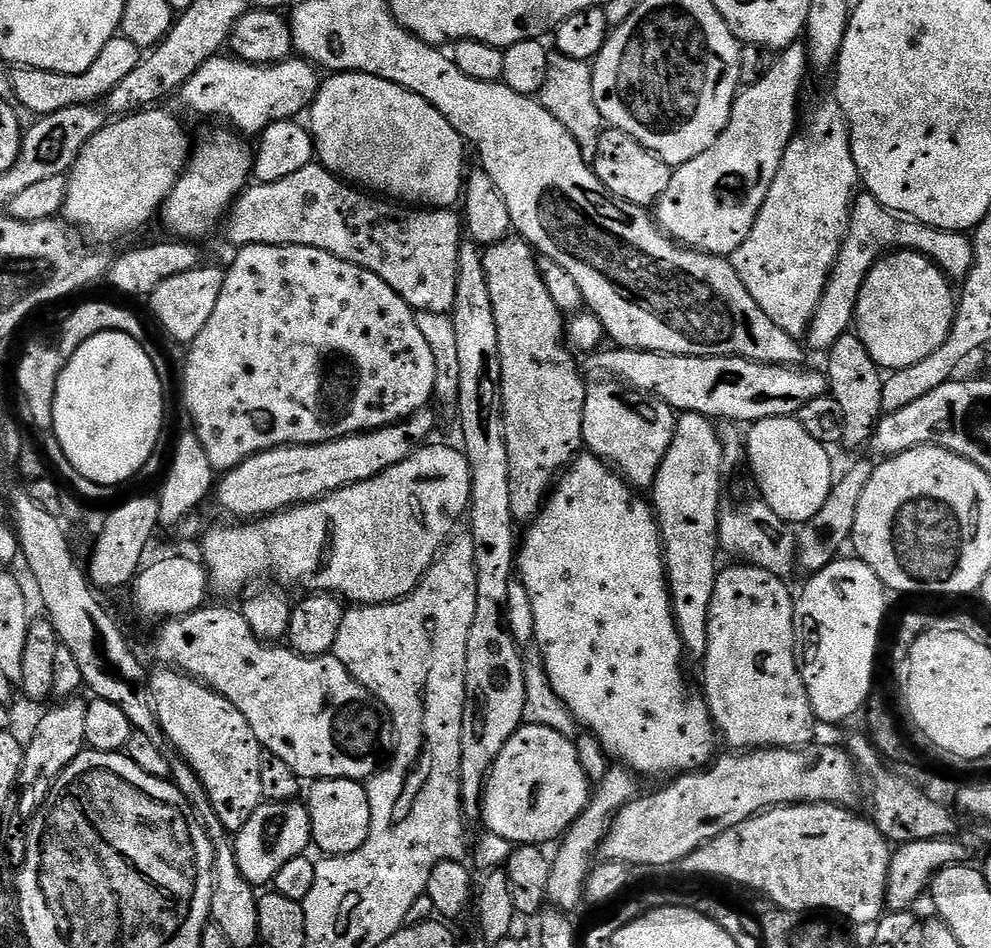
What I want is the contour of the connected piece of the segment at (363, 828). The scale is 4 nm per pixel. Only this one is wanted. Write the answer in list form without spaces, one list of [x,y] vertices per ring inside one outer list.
[[[322,778],[311,781],[306,788],[306,803],[312,827],[311,843],[321,848],[324,856],[345,856],[370,834],[370,798],[368,789],[359,780],[346,778]]]

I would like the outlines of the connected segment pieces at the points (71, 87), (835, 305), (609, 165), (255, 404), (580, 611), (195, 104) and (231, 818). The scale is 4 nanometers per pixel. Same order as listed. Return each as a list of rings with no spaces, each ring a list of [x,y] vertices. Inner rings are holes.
[[[117,34],[110,42],[106,42],[106,46],[102,46],[102,54],[94,58],[94,66],[90,66],[90,70],[82,74],[58,74],[50,70],[16,66],[10,72],[12,86],[18,101],[32,112],[33,117],[49,116],[70,106],[95,105],[103,101],[118,86],[118,82],[122,82],[122,78],[126,78],[126,74],[130,74],[130,70],[138,66],[141,59],[141,48],[134,46],[134,42],[127,40],[123,34]]]
[[[867,190],[861,191],[852,202],[848,233],[844,236],[840,253],[818,302],[818,310],[814,310],[814,318],[806,333],[809,349],[812,347],[820,354],[827,353],[834,342],[838,342],[838,338],[849,335],[856,319],[856,298],[870,270],[877,260],[893,250],[922,254],[927,260],[934,261],[952,282],[964,281],[972,269],[972,240],[965,233],[938,230],[934,226],[911,220],[908,216],[901,216],[882,206],[882,202],[878,202],[878,198],[871,196]]]
[[[611,126],[605,127],[601,132],[598,150],[596,155],[591,157],[590,163],[602,186],[609,188],[618,200],[646,209],[651,209],[656,201],[662,198],[662,194],[666,194],[666,186],[670,186],[674,171],[672,165],[662,162],[662,158],[654,154],[654,150],[642,146],[638,138],[630,138],[630,134]]]
[[[246,244],[239,249],[240,252],[232,260],[232,265],[227,265],[224,281],[222,282],[222,294],[218,294],[218,302],[214,305],[214,314],[210,314],[210,322],[194,338],[190,347],[187,349],[188,361],[184,364],[184,404],[188,407],[188,416],[192,419],[194,434],[210,462],[213,473],[223,474],[229,472],[232,468],[238,467],[246,458],[257,456],[260,452],[265,452],[271,448],[283,448],[285,446],[295,446],[297,444],[325,444],[331,440],[337,440],[343,436],[352,436],[356,432],[373,432],[375,428],[384,428],[388,424],[399,424],[400,421],[408,419],[415,412],[421,412],[423,408],[429,407],[430,401],[434,396],[434,354],[430,354],[430,346],[426,343],[426,338],[422,338],[422,333],[418,330],[416,321],[416,312],[402,299],[378,274],[370,274],[370,270],[359,268],[356,264],[346,262],[326,250],[318,250],[310,246],[290,246],[289,244]]]
[[[591,454],[577,455],[557,479],[535,520],[525,527],[528,528],[525,532],[523,529],[518,540],[515,571],[530,598],[530,607],[534,616],[534,647],[540,652],[542,662],[545,664],[546,678],[554,694],[564,704],[576,724],[599,744],[609,761],[627,768],[629,772],[640,778],[643,776],[668,778],[673,774],[703,769],[713,759],[712,747],[715,746],[716,740],[718,744],[718,733],[703,695],[696,693],[695,696],[684,681],[686,653],[676,630],[676,619],[672,616],[672,599],[668,593],[668,578],[664,571],[664,544],[660,541],[660,524],[656,520],[656,513],[651,503],[640,496],[643,495],[637,494],[632,485],[619,472],[605,464],[600,457]]]
[[[217,54],[211,56],[184,83],[178,99],[190,111],[225,120],[228,123],[225,125],[231,126],[237,133],[256,138],[272,123],[299,117],[299,112],[311,105],[321,83],[321,73],[303,58],[289,58],[280,64],[263,65],[248,64],[228,54]]]
[[[167,666],[159,670],[161,672],[156,672],[153,676],[151,673],[147,686],[160,729],[164,731],[164,737],[180,752],[183,760],[196,771],[212,800],[212,809],[218,822],[222,822],[225,833],[238,833],[242,826],[246,826],[250,814],[254,814],[254,810],[258,810],[264,800],[262,782],[258,779],[258,762],[262,751],[258,738],[254,730],[250,730],[250,722],[246,722],[246,718],[242,718],[242,714],[222,694],[179,670]]]

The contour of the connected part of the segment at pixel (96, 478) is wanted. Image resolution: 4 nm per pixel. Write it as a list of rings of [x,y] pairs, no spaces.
[[[103,332],[89,340],[79,341],[75,345],[76,353],[67,357],[62,374],[58,378],[58,390],[54,398],[54,430],[70,466],[82,474],[89,484],[99,484],[101,489],[108,490],[115,484],[124,484],[127,480],[132,480],[148,464],[148,459],[156,452],[156,443],[160,440],[160,431],[164,428],[164,383],[165,381],[154,370],[154,362],[150,358],[148,348],[141,341],[130,338],[130,334],[121,332]]]

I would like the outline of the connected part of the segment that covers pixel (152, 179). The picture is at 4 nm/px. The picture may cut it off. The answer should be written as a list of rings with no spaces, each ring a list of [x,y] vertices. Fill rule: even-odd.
[[[153,106],[145,108],[138,112],[133,112],[127,116],[121,116],[113,119],[111,122],[105,123],[102,130],[98,130],[98,134],[94,134],[94,138],[90,138],[90,142],[86,142],[86,146],[82,146],[82,150],[78,154],[78,158],[72,163],[72,168],[66,173],[68,185],[66,186],[66,196],[64,198],[64,209],[62,216],[71,227],[79,230],[89,241],[95,242],[97,245],[104,244],[107,240],[120,240],[123,236],[128,236],[131,232],[136,232],[139,228],[144,228],[152,220],[152,215],[159,213],[164,206],[164,199],[172,193],[174,186],[180,180],[180,173],[188,167],[190,159],[190,144],[188,148],[188,136],[184,133],[184,128],[180,125],[180,120],[172,112],[167,112],[164,106]]]

